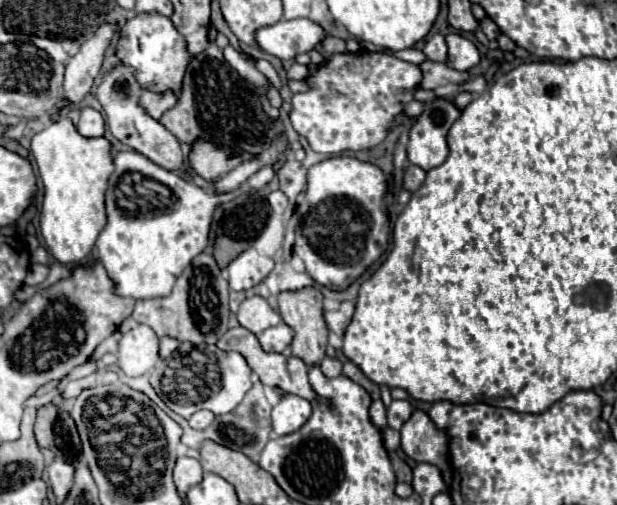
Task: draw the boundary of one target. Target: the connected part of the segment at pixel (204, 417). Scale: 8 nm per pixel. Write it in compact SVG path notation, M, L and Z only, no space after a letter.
M200 410L200 412L196 412L188 422L190 422L192 428L204 430L206 426L210 426L210 422L214 422L214 418L216 418L216 416L214 416L210 410Z

